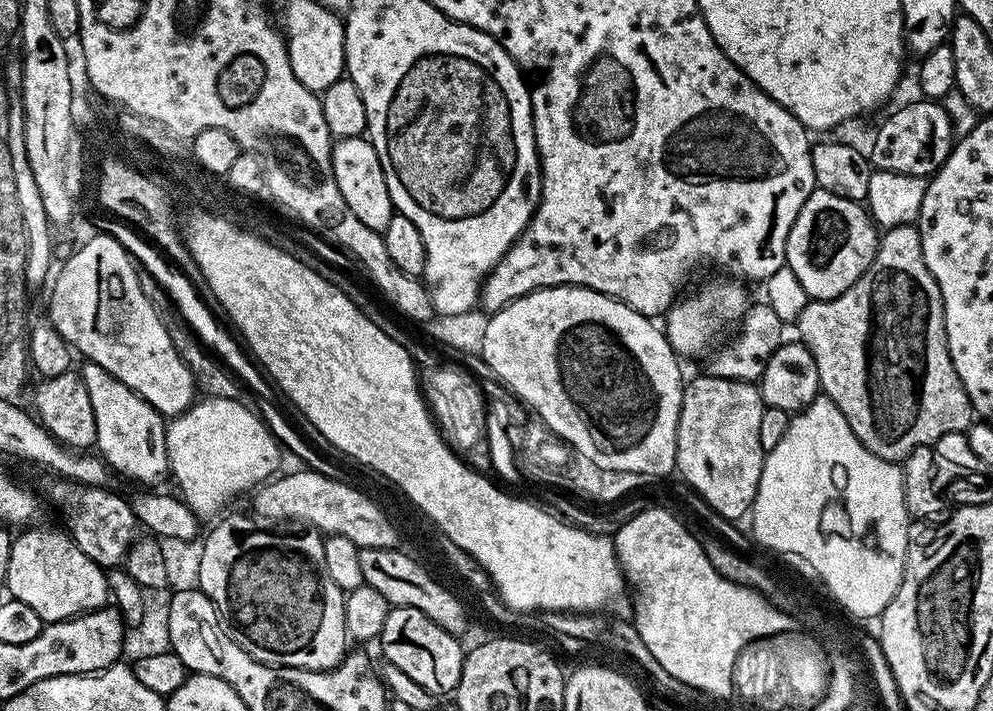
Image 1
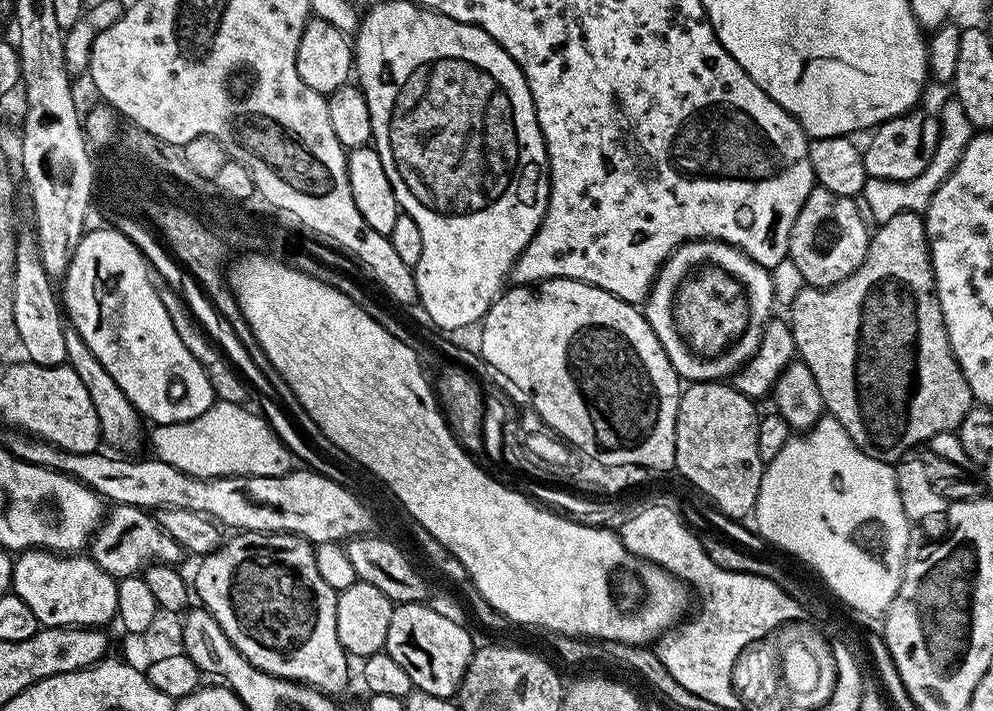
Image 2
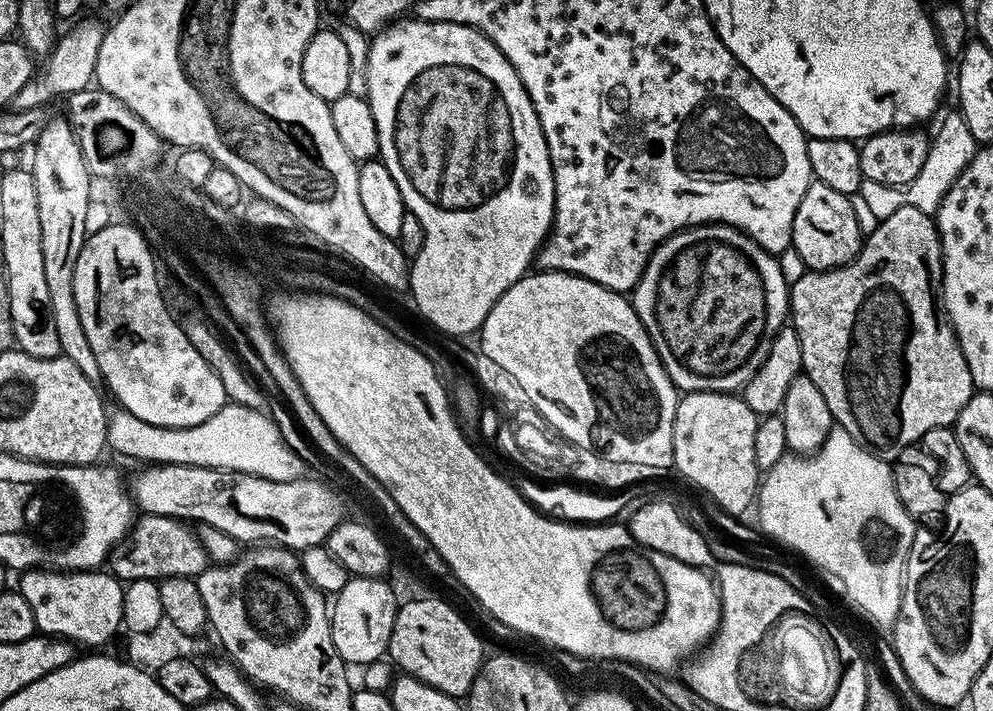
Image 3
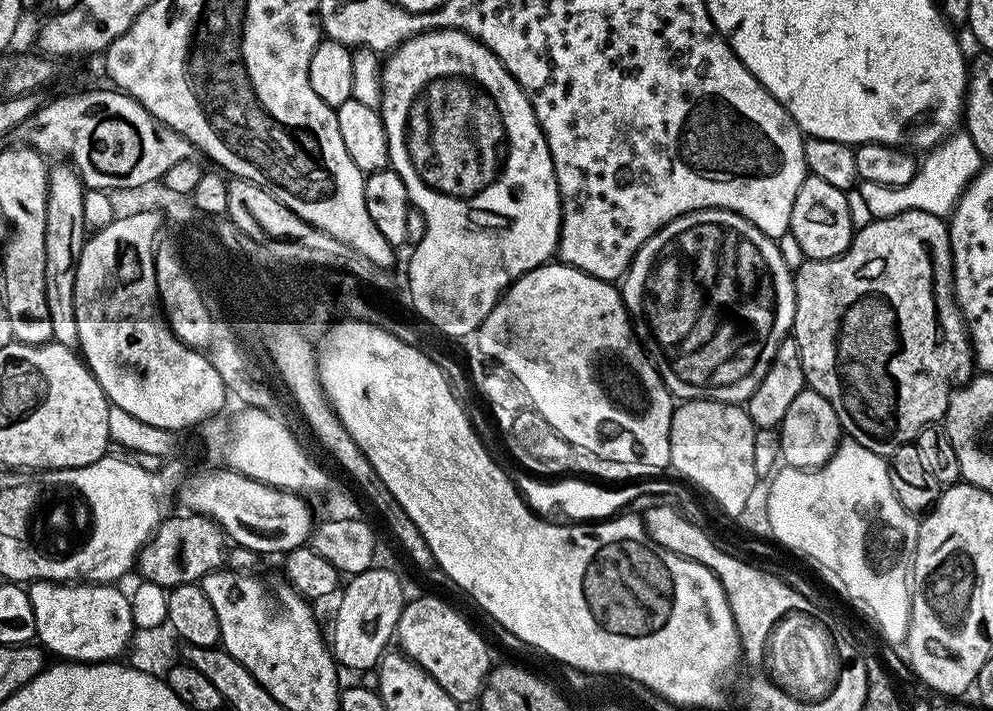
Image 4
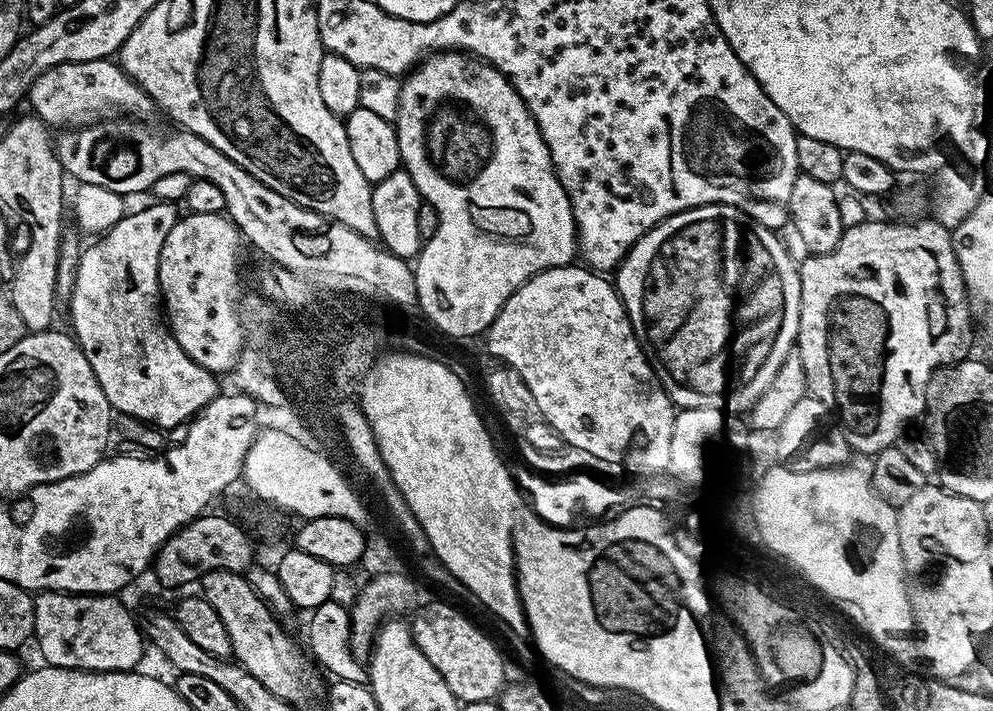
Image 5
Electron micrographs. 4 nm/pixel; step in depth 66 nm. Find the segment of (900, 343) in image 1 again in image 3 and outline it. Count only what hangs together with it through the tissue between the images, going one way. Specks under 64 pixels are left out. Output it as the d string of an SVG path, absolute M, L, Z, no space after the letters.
M903 204L901 208L894 210L894 214L890 214L875 226L877 228L872 233L867 233L860 252L848 264L828 271L805 271L804 276L798 278L798 282L790 285L790 324L796 329L798 342L801 344L802 372L818 386L827 414L832 415L838 427L846 430L846 434L850 434L850 438L854 438L854 442L861 444L866 451L874 452L881 458L894 458L903 448L919 445L926 430L952 428L958 414L962 414L966 402L970 402L974 385L970 378L970 366L966 366L966 358L962 354L960 343L956 341L956 332L938 303L942 292L944 267L935 219L929 213Z

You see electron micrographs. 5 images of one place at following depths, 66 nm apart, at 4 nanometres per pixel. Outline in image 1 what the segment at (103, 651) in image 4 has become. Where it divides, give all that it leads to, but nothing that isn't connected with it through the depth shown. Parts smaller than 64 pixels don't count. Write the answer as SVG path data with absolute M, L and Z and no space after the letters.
M25 527L21 531L24 533L13 539L7 595L18 602L26 602L26 606L31 606L38 618L46 622L68 620L71 616L105 607L110 600L105 569L86 558L67 531L36 527Z

